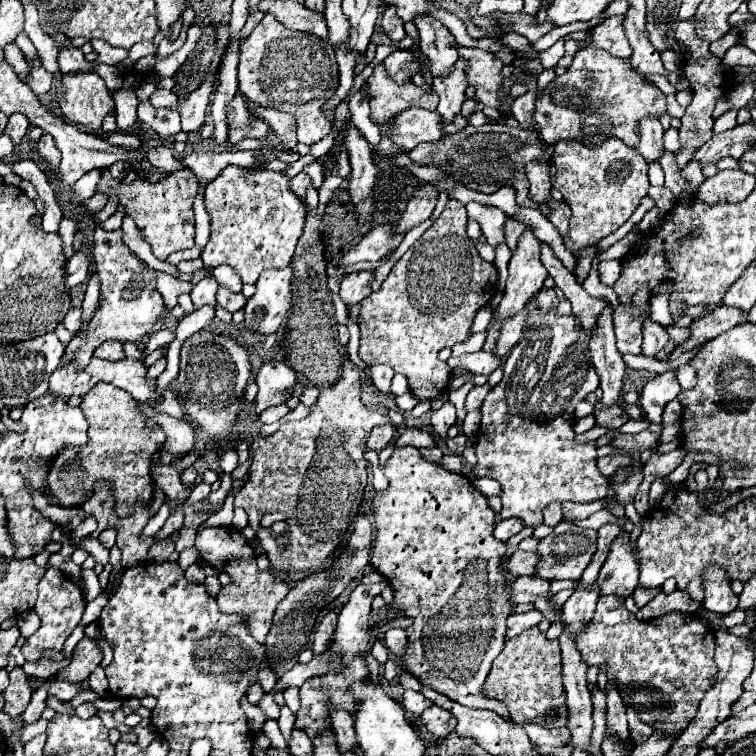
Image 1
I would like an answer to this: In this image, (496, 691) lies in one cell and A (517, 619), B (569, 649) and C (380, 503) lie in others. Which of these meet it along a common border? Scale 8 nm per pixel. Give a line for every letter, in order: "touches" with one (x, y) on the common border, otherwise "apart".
A: touches (522, 632)
B: touches (562, 681)
C: touches (484, 685)

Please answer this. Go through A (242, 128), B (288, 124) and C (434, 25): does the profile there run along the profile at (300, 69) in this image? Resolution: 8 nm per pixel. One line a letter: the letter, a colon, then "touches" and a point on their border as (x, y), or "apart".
A: touches (245, 96)
B: touches (283, 112)
C: apart

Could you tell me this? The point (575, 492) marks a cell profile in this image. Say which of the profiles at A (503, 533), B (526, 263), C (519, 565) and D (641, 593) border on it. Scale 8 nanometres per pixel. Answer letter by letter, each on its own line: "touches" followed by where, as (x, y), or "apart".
A: touches (514, 517)
B: touches (528, 302)
C: apart
D: apart

